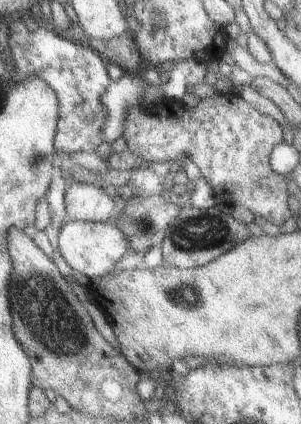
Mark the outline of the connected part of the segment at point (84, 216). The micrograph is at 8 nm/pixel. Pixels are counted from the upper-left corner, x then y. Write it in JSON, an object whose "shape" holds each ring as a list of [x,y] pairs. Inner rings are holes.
{"shape":[[[85,183],[66,185],[63,195],[66,221],[105,223],[113,218],[117,204],[107,198],[105,190]]]}

